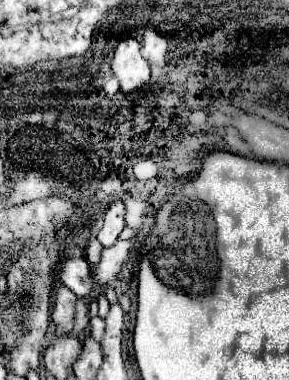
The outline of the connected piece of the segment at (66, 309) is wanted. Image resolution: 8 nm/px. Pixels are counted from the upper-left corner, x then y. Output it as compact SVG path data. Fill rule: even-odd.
M58 284L54 288L54 310L52 310L52 322L56 324L58 332L72 332L72 318L74 318L74 306L78 296L72 294L64 284Z

